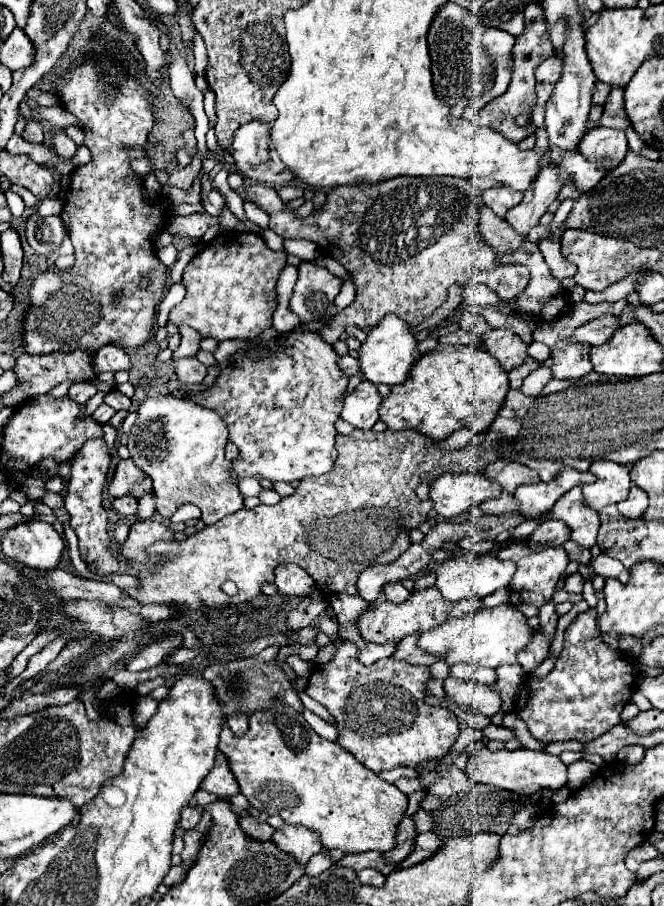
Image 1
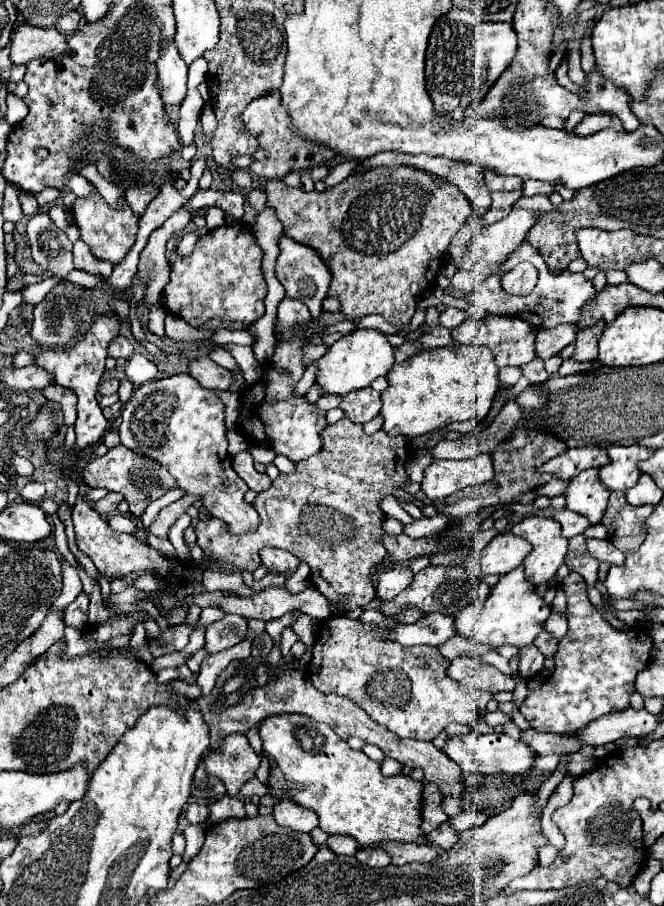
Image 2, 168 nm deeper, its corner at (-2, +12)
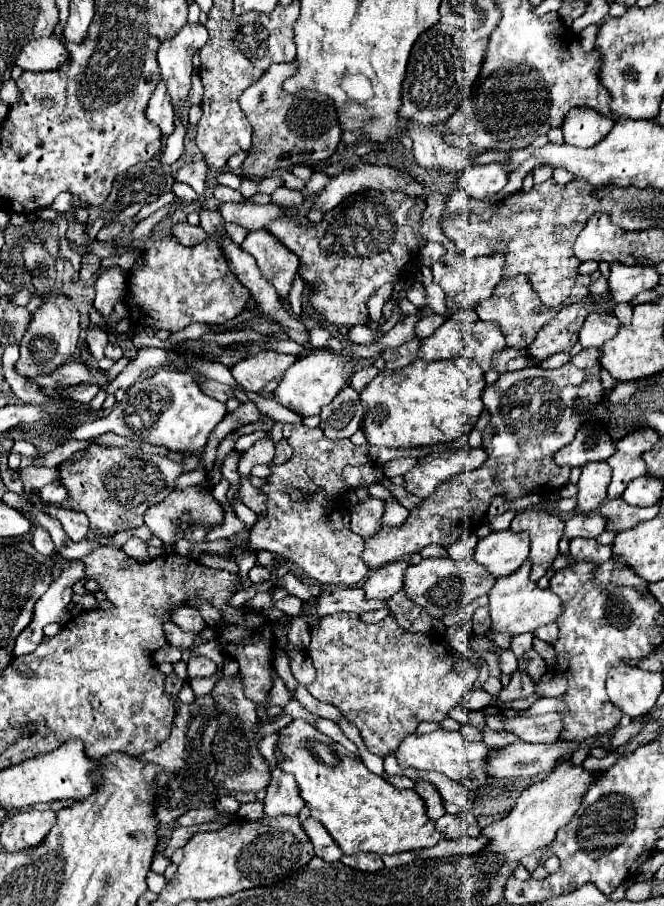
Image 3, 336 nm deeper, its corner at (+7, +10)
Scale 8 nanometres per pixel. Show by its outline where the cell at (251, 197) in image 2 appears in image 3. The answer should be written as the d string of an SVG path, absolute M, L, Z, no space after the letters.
M266 176L258 180L258 194L272 194L282 184L280 176Z

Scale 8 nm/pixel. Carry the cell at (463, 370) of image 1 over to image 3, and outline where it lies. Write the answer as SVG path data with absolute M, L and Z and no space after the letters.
M450 358L450 360L436 360L424 362L416 360L400 370L384 370L380 372L362 392L360 402L364 406L364 434L366 440L374 446L388 446L388 448L414 448L414 446L430 446L436 442L450 442L464 432L470 432L478 422L478 416L484 410L482 404L482 390L484 390L484 372L480 366L468 358Z

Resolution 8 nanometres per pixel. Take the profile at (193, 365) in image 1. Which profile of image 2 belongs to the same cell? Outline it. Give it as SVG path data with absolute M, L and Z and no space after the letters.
M207 356L191 362L191 376L207 390L229 390L235 380L229 370L221 368Z

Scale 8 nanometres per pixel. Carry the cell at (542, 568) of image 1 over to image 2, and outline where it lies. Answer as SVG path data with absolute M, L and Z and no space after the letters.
M527 516L511 532L533 544L533 552L523 564L527 580L537 586L547 584L567 554L567 538L561 536L561 524L547 516Z

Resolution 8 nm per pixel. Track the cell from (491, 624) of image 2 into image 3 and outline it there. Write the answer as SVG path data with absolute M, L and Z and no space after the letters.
M526 560L514 574L496 578L494 588L488 594L488 608L490 608L490 634L502 632L502 634L522 634L522 632L536 632L536 628L554 622L562 614L562 602L552 594L548 588L540 590L536 582L528 578L530 574L530 560Z

